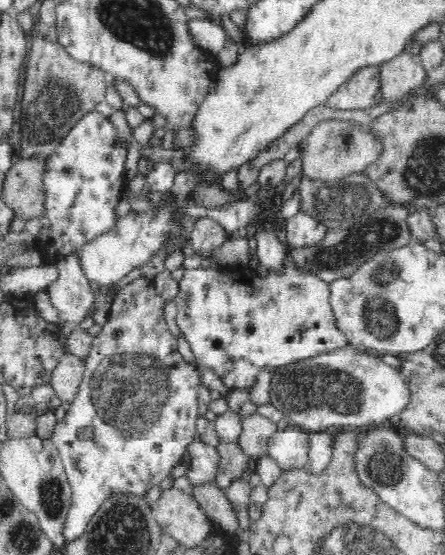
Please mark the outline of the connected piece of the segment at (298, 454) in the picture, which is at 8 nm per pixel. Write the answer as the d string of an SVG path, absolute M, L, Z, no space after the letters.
M287 427L285 430L276 431L268 443L268 455L277 461L277 465L282 470L305 468L308 461L310 432L299 430L293 427Z

